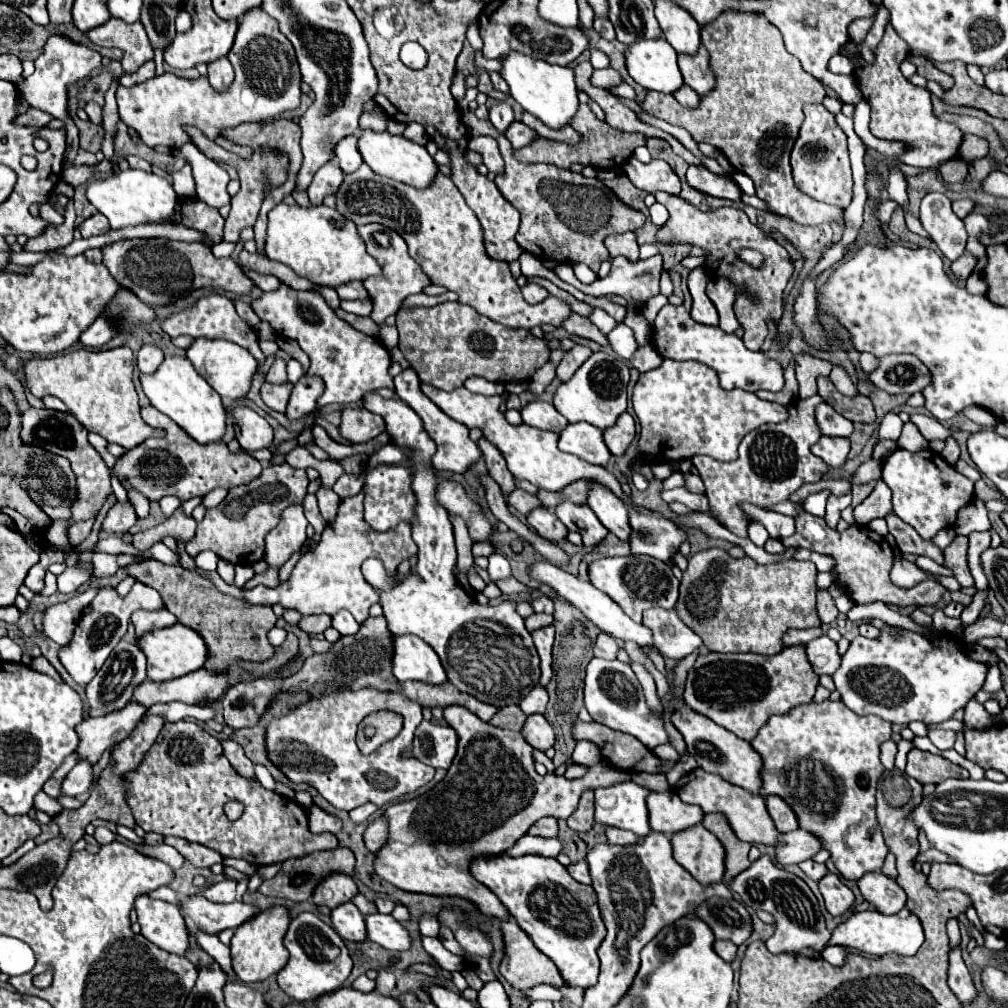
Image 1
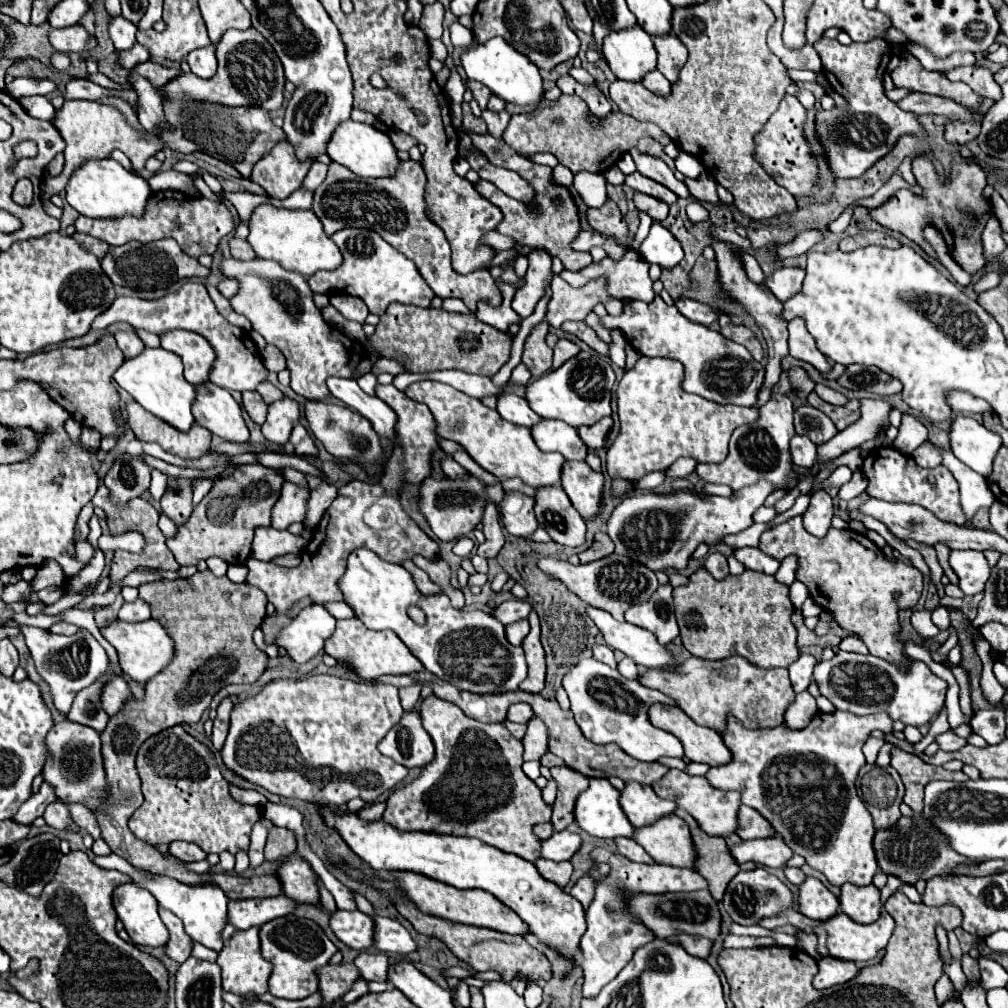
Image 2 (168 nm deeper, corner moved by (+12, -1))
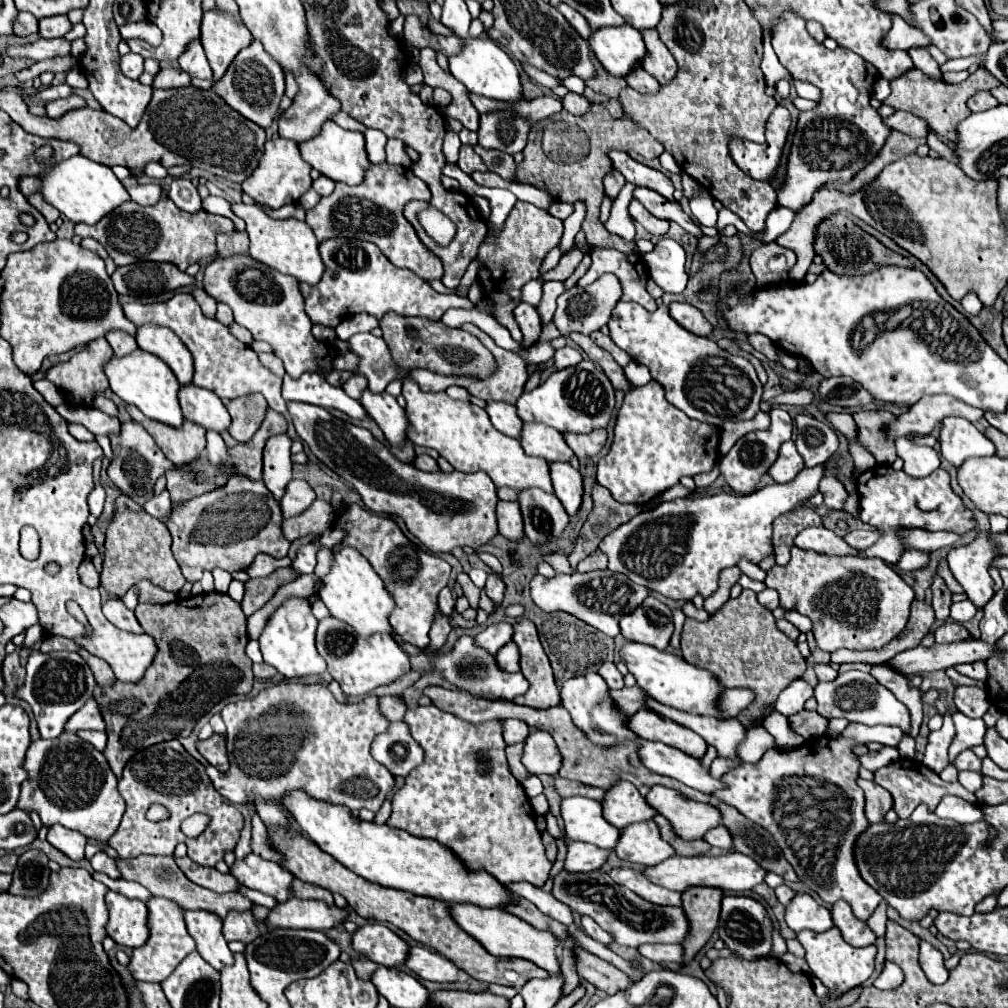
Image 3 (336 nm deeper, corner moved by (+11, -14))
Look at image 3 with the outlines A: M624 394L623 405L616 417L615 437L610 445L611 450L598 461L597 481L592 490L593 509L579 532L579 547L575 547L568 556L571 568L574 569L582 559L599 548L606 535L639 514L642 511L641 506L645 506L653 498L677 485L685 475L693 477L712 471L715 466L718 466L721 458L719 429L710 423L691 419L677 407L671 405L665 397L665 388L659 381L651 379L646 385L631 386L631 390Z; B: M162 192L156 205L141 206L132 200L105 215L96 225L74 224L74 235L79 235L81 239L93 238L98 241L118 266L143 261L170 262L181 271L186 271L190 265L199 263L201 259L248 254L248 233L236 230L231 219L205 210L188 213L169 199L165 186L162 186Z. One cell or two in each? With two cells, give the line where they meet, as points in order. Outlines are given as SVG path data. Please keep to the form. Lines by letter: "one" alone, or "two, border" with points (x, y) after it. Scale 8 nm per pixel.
A: two, border (596, 484), (598, 483), (603, 486), (621, 503), (634, 503), (640, 506)
B: two, border (236, 230), (220, 233), (215, 238), (218, 255)

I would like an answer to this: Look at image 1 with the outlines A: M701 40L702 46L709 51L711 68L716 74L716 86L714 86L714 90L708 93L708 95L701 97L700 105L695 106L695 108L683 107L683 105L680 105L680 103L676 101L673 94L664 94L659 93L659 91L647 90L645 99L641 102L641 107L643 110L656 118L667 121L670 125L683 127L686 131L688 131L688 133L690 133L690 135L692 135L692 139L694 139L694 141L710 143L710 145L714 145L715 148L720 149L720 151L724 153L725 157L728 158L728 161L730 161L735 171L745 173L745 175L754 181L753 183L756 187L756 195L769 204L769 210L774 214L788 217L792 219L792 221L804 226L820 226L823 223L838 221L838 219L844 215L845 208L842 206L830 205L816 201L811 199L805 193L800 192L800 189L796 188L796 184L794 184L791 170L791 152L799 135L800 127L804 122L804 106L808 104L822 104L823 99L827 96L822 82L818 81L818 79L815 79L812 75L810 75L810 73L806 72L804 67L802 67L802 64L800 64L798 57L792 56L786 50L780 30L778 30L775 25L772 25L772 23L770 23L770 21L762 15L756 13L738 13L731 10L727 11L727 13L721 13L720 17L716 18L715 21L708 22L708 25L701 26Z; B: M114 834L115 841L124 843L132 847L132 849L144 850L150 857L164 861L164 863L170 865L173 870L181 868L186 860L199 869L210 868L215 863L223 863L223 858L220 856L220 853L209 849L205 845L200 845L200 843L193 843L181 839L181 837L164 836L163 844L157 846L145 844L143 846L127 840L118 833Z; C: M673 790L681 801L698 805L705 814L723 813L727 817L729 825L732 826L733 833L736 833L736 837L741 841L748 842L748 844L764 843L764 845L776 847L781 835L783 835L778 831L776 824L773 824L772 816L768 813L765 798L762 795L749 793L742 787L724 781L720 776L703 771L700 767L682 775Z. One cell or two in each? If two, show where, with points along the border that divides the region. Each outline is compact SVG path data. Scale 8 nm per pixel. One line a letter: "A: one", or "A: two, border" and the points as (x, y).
A: one
B: two, border (164, 843), (172, 846), (186, 859)
C: one

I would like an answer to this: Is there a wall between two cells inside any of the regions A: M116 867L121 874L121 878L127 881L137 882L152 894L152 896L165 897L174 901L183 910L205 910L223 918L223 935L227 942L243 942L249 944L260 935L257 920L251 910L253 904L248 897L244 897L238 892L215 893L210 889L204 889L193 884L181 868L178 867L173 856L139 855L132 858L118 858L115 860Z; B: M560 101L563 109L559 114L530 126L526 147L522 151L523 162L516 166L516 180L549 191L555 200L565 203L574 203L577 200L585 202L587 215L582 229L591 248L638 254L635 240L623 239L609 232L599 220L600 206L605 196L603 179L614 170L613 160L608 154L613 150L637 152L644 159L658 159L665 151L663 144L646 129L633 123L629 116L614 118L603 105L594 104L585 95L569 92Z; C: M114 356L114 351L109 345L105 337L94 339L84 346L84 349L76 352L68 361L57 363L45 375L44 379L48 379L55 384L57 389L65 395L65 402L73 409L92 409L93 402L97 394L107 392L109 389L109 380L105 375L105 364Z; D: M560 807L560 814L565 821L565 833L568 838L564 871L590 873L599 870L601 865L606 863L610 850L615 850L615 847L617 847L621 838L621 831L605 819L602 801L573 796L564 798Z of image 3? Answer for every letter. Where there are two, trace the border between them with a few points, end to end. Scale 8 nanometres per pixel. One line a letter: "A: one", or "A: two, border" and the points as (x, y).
A: two, border (250, 912), (248, 910), (238, 911), (232, 909), (224, 918)
B: two, border (593, 103), (591, 108), (584, 114), (577, 115), (563, 109)
C: one
D: two, border (568, 840), (580, 840), (609, 850)

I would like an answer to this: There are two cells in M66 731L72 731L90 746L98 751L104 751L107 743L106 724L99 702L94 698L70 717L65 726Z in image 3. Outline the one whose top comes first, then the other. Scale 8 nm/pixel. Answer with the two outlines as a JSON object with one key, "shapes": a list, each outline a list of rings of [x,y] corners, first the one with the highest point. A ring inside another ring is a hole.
{"shapes":[[[[94,698],[88,699],[87,703],[70,717],[65,729],[66,731],[72,731],[72,733],[85,729],[106,731],[106,724],[99,702]]],[[[80,730],[76,731],[76,735],[81,737],[86,743],[90,743],[90,746],[95,747],[98,751],[104,751],[107,743],[107,733],[106,731],[97,731],[97,730]]]]}

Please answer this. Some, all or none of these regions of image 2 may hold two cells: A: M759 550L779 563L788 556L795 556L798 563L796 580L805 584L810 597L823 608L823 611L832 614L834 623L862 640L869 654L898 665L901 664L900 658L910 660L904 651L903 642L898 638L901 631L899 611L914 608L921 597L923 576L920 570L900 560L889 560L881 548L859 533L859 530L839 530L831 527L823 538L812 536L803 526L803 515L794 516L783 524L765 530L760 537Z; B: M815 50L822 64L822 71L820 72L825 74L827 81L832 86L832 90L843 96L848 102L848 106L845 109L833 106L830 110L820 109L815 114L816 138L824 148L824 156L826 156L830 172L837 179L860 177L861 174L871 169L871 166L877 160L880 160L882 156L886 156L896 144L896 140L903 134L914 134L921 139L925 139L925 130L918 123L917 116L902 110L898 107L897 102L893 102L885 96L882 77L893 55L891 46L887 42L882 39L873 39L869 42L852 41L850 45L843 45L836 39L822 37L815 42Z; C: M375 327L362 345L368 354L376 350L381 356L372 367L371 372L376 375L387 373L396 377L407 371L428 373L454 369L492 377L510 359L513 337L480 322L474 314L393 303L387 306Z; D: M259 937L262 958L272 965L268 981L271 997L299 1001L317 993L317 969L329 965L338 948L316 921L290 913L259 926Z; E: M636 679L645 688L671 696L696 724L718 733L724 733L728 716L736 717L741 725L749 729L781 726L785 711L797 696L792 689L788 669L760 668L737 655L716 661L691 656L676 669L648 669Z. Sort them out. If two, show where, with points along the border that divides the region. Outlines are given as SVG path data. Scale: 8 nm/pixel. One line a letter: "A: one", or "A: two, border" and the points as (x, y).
A: one
B: one
C: two, border (381, 357), (396, 359), (406, 371)
D: one
E: one

